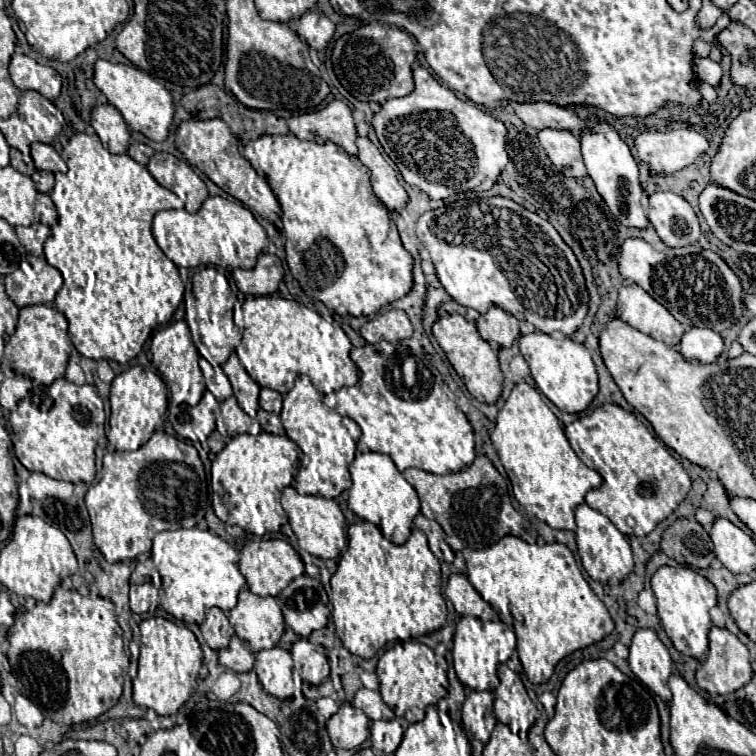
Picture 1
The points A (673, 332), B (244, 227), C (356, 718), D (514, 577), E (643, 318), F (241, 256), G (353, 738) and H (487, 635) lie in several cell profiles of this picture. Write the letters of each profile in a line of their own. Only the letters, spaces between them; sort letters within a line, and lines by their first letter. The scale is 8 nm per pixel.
A E
B F
C G
D
H

